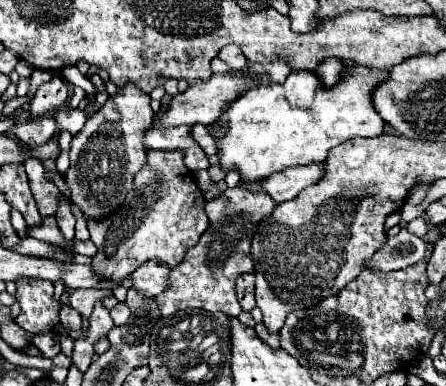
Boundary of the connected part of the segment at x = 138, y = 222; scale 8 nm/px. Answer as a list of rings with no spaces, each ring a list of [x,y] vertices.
[[[148,150],[148,162],[134,176],[134,190],[126,196],[126,204],[106,220],[106,224],[88,224],[90,240],[98,252],[92,258],[92,270],[102,282],[120,284],[134,268],[146,260],[160,260],[168,268],[178,266],[186,252],[198,242],[208,228],[204,214],[204,196],[194,180],[184,178],[188,170],[182,164],[182,152]]]

